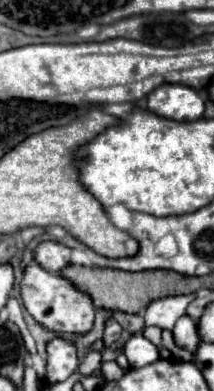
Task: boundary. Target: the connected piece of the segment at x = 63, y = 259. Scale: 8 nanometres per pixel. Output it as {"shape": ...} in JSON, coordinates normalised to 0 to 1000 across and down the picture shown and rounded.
{"shape":[[[215,616],[168,637],[168,673],[196,678],[215,693],[290,698],[290,688],[327,678],[327,647],[327,632],[262,616]]]}

